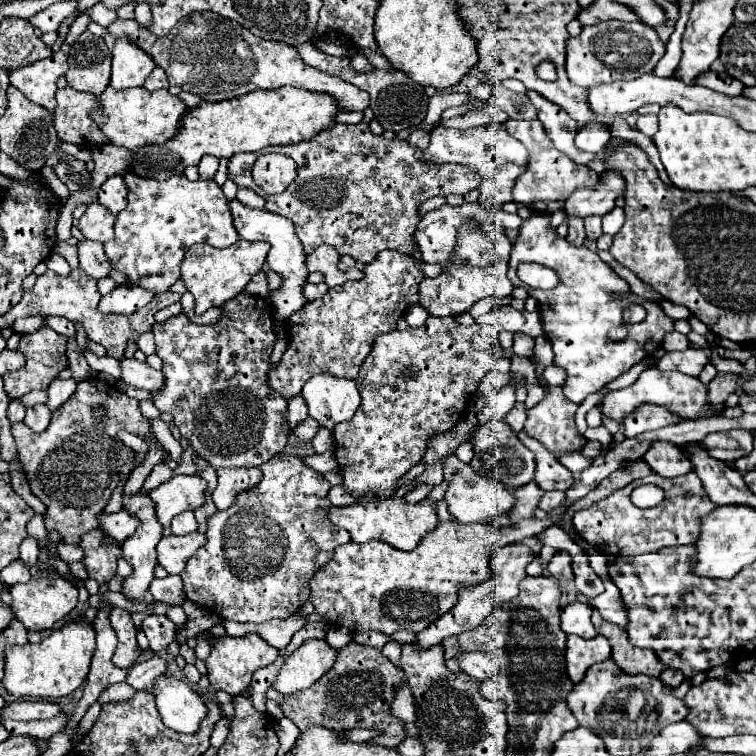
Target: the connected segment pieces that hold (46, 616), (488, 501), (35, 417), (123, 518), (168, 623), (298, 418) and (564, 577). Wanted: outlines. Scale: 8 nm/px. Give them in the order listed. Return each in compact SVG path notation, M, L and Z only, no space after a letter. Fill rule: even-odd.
M54 568L40 570L40 578L32 578L26 584L16 584L10 588L12 594L12 612L16 618L26 626L26 630L46 630L52 628L58 620L66 618L76 602L78 602L78 590L76 586L58 574Z
M448 454L448 458L444 458L444 480L448 480L450 484L444 496L444 500L448 502L448 510L462 524L484 522L488 518L494 518L498 514L510 514L514 510L516 500L512 498L512 490L508 490L508 486L478 476L468 464L460 462L456 454Z
M36 404L32 408L26 410L26 418L24 418L24 424L28 428L32 428L34 432L44 432L50 424L50 410L46 404Z
M120 510L116 514L100 514L100 528L118 542L124 542L126 538L130 538L136 532L138 524L140 520L128 514L126 510Z
M150 614L142 620L142 632L146 634L150 648L154 652L162 652L172 642L174 630L176 630L176 624L168 616Z
M302 396L290 398L290 402L288 402L288 424L290 424L290 426L296 426L296 424L302 422L306 416L308 416L308 410L306 410L304 398L302 398Z
M556 552L556 556L550 560L548 564L548 572L560 580L560 582L570 582L572 576L572 562L570 562L570 554L568 552Z

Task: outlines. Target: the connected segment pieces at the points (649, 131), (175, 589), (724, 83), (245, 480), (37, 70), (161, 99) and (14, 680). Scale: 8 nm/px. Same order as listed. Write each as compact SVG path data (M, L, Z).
M648 114L648 116L638 116L638 122L636 122L636 128L646 134L646 136L654 136L656 130L658 130L658 116L656 114Z
M166 576L164 580L154 578L150 584L150 594L154 596L154 602L166 600L168 604L178 602L182 606L184 594L182 594L182 580L180 576Z
M704 72L704 74L694 78L694 84L712 88L712 90L728 94L728 96L742 96L744 88L746 88L740 80L730 78L726 72L722 72L722 74L718 74L718 72Z
M258 466L254 468L240 468L240 470L218 470L218 486L212 492L212 500L218 510L228 508L236 496L252 486L256 486L262 480L262 470Z
M60 50L50 58L38 60L18 70L10 70L10 84L18 88L30 102L48 108L54 112L56 108L56 80L66 74L68 62L66 54Z
M106 88L100 94L102 108L98 112L92 112L92 118L98 122L102 132L108 136L108 140L116 146L124 146L132 152L148 146L148 144L164 144L172 136L178 134L182 116L186 114L186 104L172 96L168 90L156 90L148 92L144 88L128 88L114 92L112 88Z
M76 616L72 622L54 630L38 644L10 646L6 650L6 674L2 678L4 688L14 696L30 696L30 698L60 698L72 694L82 686L90 660L96 648L94 628L82 616Z

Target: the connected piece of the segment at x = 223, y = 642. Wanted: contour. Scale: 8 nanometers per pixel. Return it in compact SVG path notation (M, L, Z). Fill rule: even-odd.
M244 634L240 638L232 638L232 636L224 636L218 638L212 646L210 656L206 658L206 668L208 668L208 678L214 690L224 690L230 696L240 696L242 692L248 690L250 682L252 682L252 674L268 664L272 664L278 658L278 650L274 646L270 646L264 638L260 638L258 634Z

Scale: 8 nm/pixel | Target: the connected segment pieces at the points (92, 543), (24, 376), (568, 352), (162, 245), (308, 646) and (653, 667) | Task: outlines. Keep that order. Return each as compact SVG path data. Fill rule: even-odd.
M98 528L84 534L80 542L80 546L86 552L82 562L86 564L90 578L98 580L100 584L108 582L116 574L116 560L122 556L122 550L118 544L104 546L102 538L104 538L104 532Z
M40 328L38 332L34 334L22 334L20 336L20 346L18 350L26 356L26 364L22 370L16 370L16 372L8 372L4 374L4 388L6 388L6 394L10 396L10 400L14 398L20 398L32 390L48 390L50 382L56 378L56 374L64 368L68 368L68 358L66 358L66 342L68 338L54 332L52 328Z
M546 214L530 216L520 228L520 236L512 246L508 270L514 286L520 286L520 278L516 274L520 262L544 264L548 268L554 268L562 278L560 286L554 290L528 288L528 294L540 302L544 334L554 348L554 364L568 376L562 390L570 402L580 404L588 394L598 392L598 388L606 386L630 366L640 362L648 354L648 350L652 350L652 342L656 348L662 338L672 332L672 318L662 312L660 304L642 300L640 296L632 294L626 280L622 280L606 262L602 262L596 252L588 250L586 246L576 248L564 238L558 238L554 230L548 230ZM614 294L622 294L624 298L614 298ZM630 304L644 306L648 316L636 334L628 336L628 340L622 340L622 346L622 342L608 340L608 330L622 324L622 312Z
M126 174L124 182L128 186L128 206L116 216L114 224L114 238L104 244L104 252L112 264L114 270L126 274L126 278L142 286L144 290L152 290L156 296L162 292L168 292L170 286L180 278L180 262L186 254L186 250L192 244L206 242L218 248L232 246L240 236L234 230L232 216L228 210L228 200L222 194L222 188L214 180L188 180L184 174L172 176L170 180L158 182L152 178L140 178L138 174Z
M304 640L302 646L284 662L274 688L282 694L296 694L310 688L322 674L326 674L336 662L338 650L324 640Z
M592 610L592 624L596 626L598 634L606 636L612 646L612 658L626 674L648 674L648 676L660 676L664 670L664 664L652 650L636 648L630 644L626 630L620 626L612 626L612 622L604 622L596 610Z

